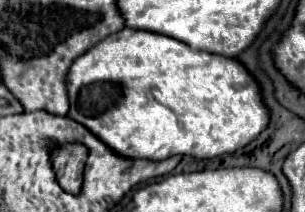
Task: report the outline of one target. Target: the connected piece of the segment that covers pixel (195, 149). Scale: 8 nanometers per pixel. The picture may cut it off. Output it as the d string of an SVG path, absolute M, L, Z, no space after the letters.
M123 28L101 40L69 70L69 116L93 130L107 146L127 158L163 160L175 154L215 158L253 142L271 120L261 84L237 58L195 50L181 40L149 30Z

